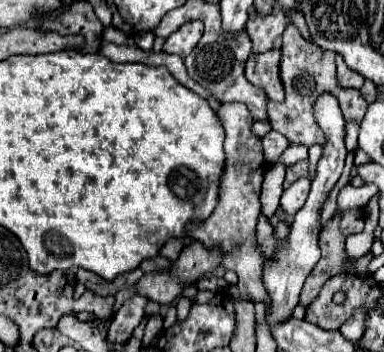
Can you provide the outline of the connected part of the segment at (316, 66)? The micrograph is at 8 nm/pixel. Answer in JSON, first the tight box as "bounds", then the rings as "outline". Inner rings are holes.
{"bounds":[268,24,368,146],"outline":[[[288,24],[288,28],[284,30],[280,74],[282,74],[282,82],[284,82],[284,90],[286,90],[286,100],[282,104],[268,106],[268,116],[270,116],[270,126],[274,130],[278,130],[280,134],[284,134],[292,144],[312,146],[312,144],[322,142],[322,130],[314,122],[314,116],[312,116],[312,110],[310,110],[314,98],[322,92],[330,92],[340,100],[340,106],[342,106],[346,120],[358,120],[360,122],[362,114],[366,114],[366,110],[368,110],[368,104],[362,98],[360,90],[342,88],[338,84],[334,58],[336,58],[336,54],[332,50],[320,50],[312,42],[304,40],[294,24]]]}

